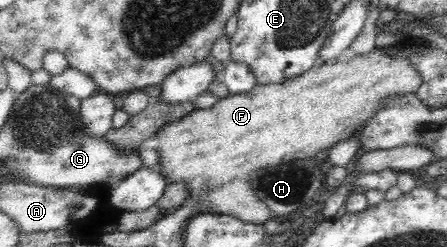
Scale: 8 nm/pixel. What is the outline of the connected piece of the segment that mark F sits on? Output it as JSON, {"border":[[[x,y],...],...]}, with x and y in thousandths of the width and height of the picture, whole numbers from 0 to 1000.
{"border":[[[837,202],[826,211],[823,223],[796,223],[792,243],[765,259],[747,259],[747,267],[734,267],[732,255],[709,255],[689,291],[680,291],[662,316],[649,316],[644,332],[631,332],[626,340],[609,344],[573,344],[566,348],[555,372],[539,377],[512,377],[501,397],[485,401],[483,421],[463,441],[438,441],[407,466],[400,482],[362,498],[340,551],[340,571],[347,567],[349,623],[353,623],[353,696],[367,713],[367,741],[374,753],[383,749],[412,749],[416,757],[418,798],[441,818],[450,858],[456,862],[483,862],[506,866],[532,883],[546,899],[546,907],[564,907],[568,915],[584,915],[586,899],[602,883],[624,883],[613,870],[613,854],[604,862],[600,838],[582,818],[579,802],[573,802],[568,769],[559,733],[559,704],[573,696],[573,688],[586,688],[586,680],[600,680],[609,668],[635,668],[655,660],[662,648],[685,648],[685,640],[705,640],[709,623],[716,623],[720,607],[743,599],[761,571],[770,571],[774,559],[783,559],[785,543],[796,526],[812,518],[819,506],[819,486],[832,478],[850,437],[864,429],[868,413],[868,389],[895,389],[904,377],[931,377],[940,340],[944,340],[944,304],[922,283],[922,255],[899,251],[899,243],[877,243],[877,202]]]}

